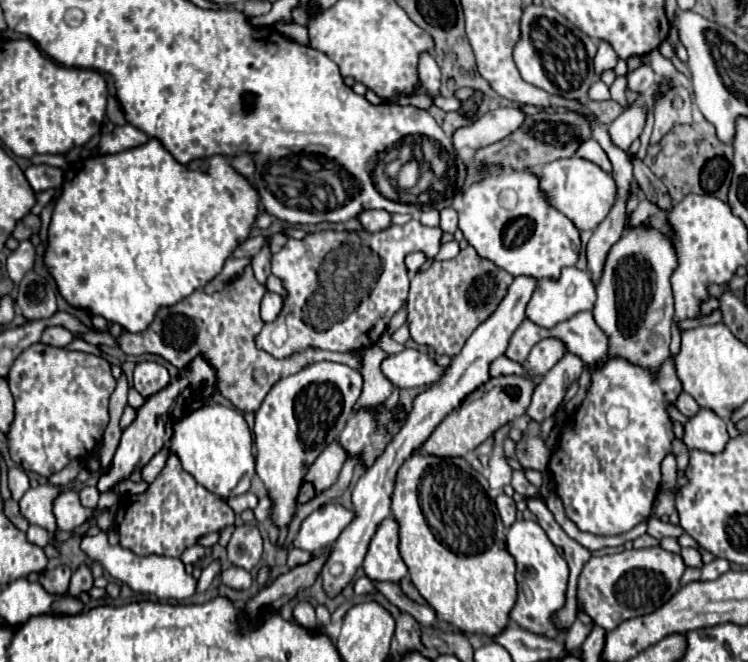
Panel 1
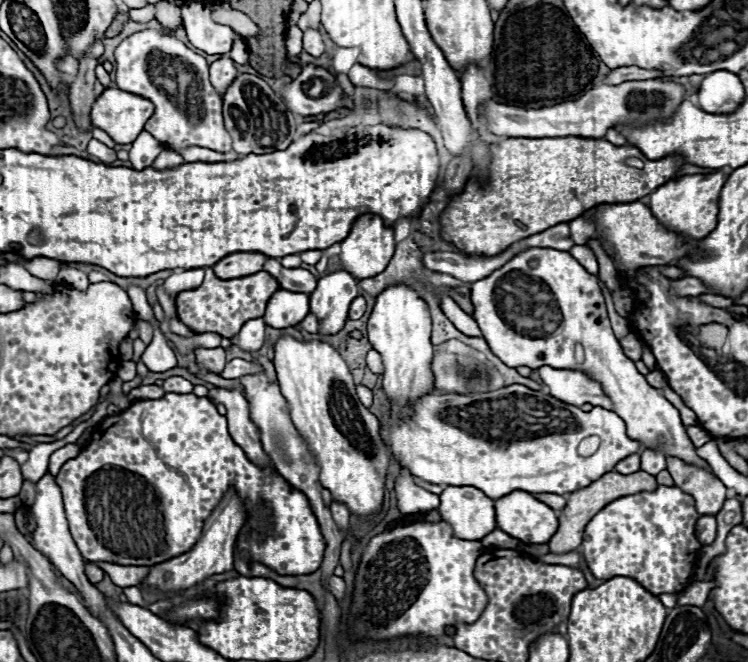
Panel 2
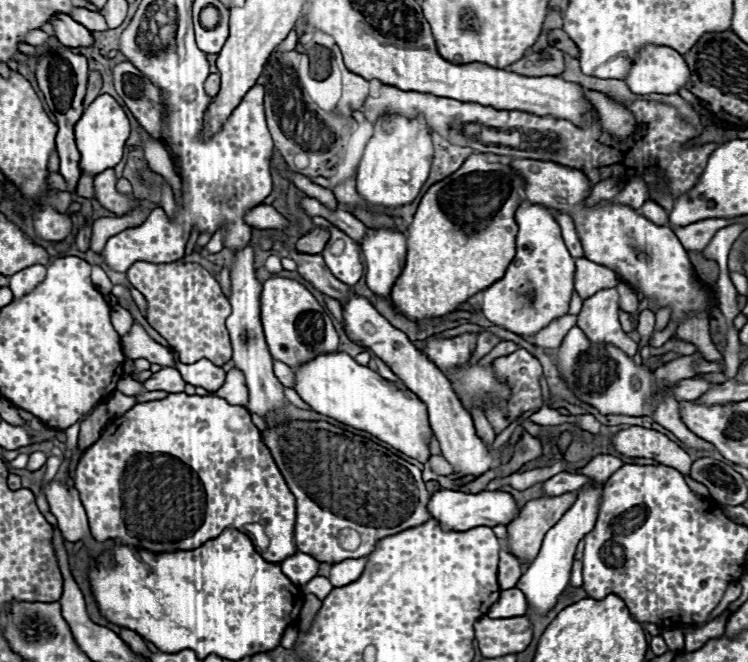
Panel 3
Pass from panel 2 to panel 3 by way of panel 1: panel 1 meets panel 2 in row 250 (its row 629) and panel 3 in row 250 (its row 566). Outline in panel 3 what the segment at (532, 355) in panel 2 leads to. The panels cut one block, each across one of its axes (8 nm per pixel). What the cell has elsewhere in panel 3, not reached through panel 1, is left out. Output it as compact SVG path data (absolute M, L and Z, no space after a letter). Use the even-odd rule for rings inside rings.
M522 202L516 212L516 222L520 226L516 256L506 268L506 274L482 292L482 312L492 324L528 338L568 314L576 266L560 236L560 226L548 208Z

